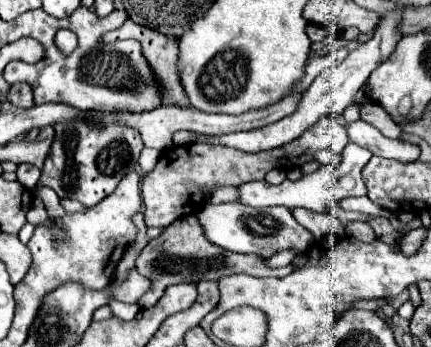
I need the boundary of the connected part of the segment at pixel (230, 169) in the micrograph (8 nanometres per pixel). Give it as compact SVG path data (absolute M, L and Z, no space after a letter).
M326 115L326 119L320 119L318 123L314 123L314 127L310 127L310 131L304 131L298 139L294 139L294 143L286 143L282 147L270 149L270 151L260 151L260 153L242 153L238 149L232 147L222 147L222 145L182 145L182 147L172 147L166 149L156 167L142 179L142 199L144 199L144 215L146 215L146 225L148 227L168 227L170 223L174 223L176 219L182 219L186 215L194 215L200 211L200 207L206 203L206 197L202 195L202 187L216 187L216 185L242 185L246 181L260 181L264 179L264 175L270 169L284 169L286 165L296 165L298 157L308 155L312 157L314 151L318 149L332 149L336 153L340 153L344 147L348 145L348 135L344 131L344 127L340 127L332 115Z

